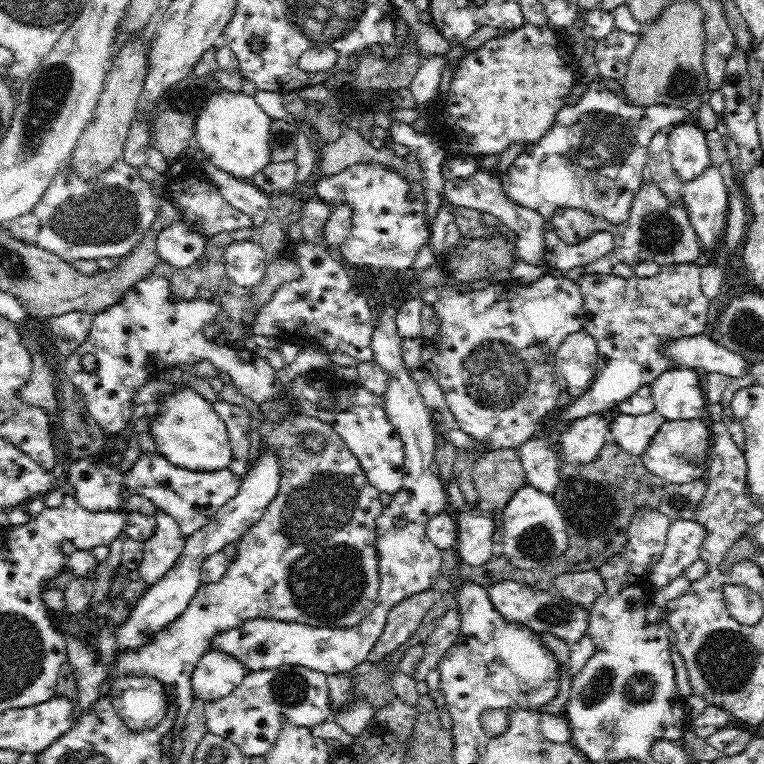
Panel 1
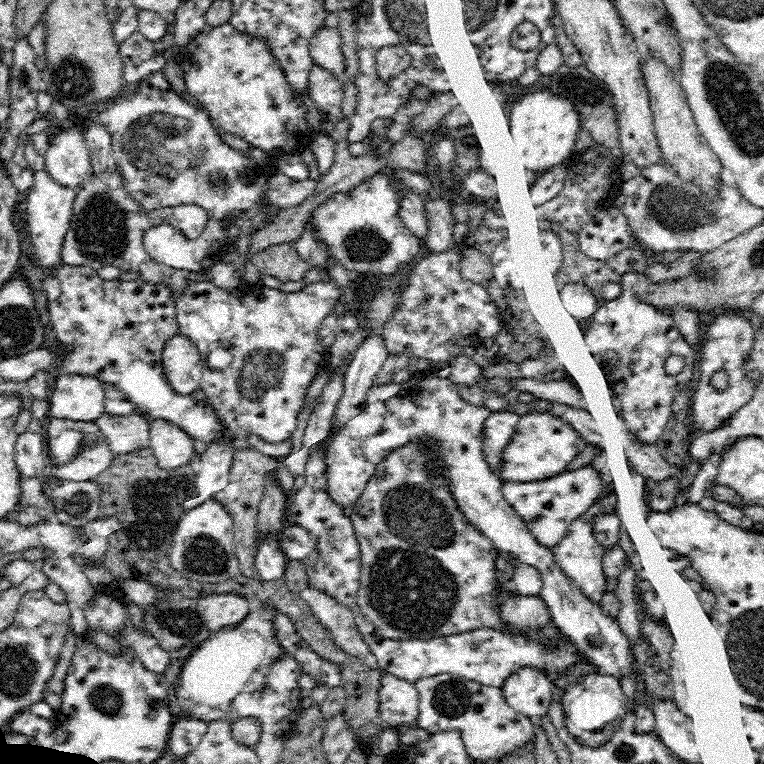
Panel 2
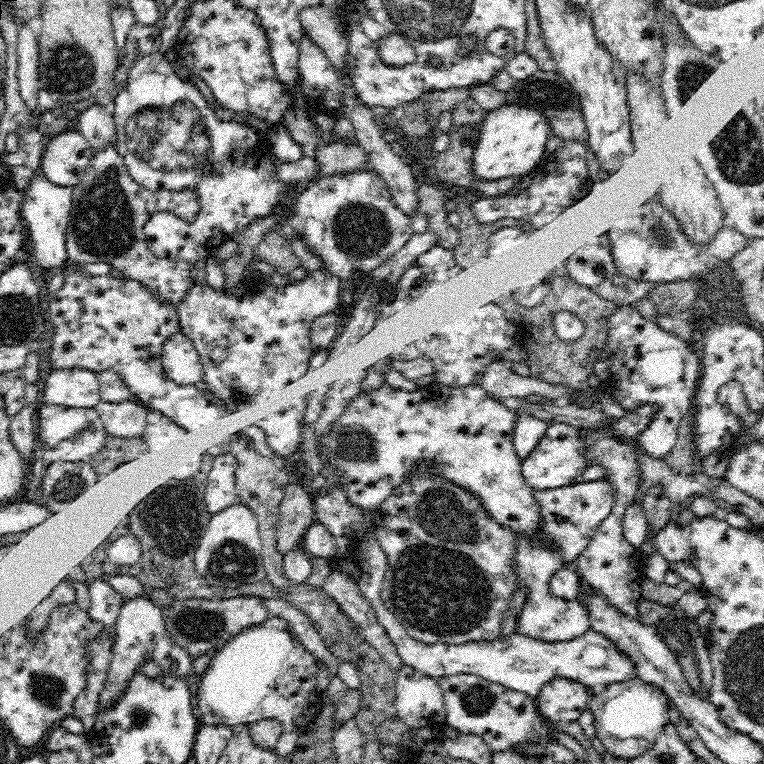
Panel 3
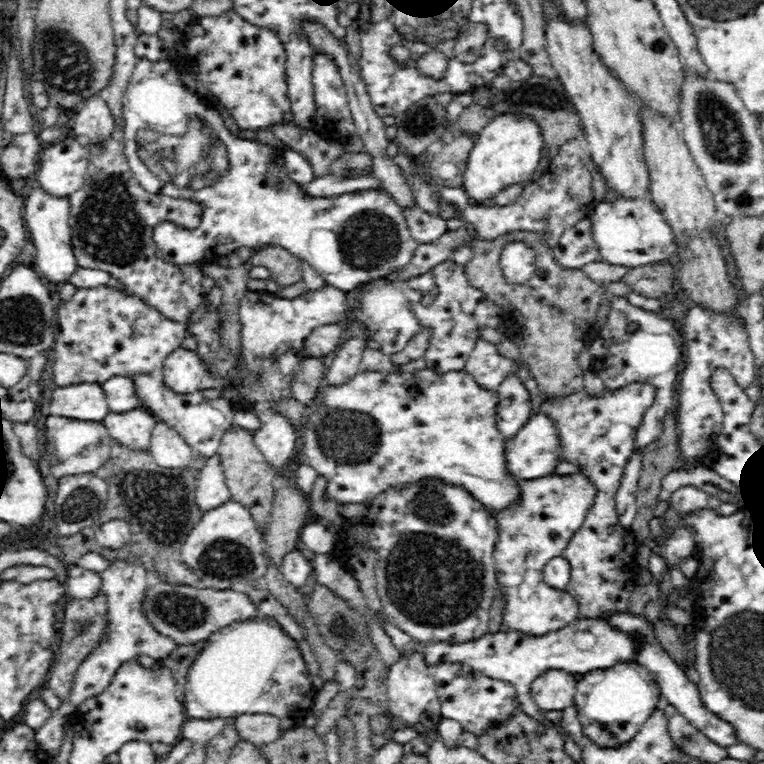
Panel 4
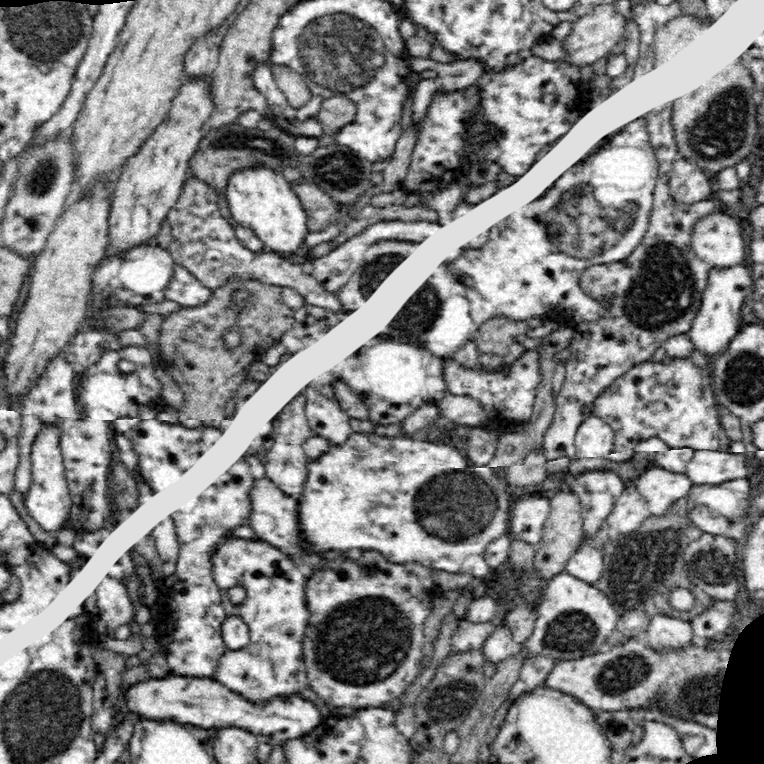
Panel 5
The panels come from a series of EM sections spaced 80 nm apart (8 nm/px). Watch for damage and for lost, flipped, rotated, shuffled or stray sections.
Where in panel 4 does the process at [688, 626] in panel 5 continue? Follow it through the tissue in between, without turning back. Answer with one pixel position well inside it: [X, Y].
[128, 636]

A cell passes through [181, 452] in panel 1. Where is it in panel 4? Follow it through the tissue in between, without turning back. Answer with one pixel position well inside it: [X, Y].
[532, 453]

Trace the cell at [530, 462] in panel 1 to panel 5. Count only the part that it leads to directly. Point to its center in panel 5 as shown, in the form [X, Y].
[586, 564]

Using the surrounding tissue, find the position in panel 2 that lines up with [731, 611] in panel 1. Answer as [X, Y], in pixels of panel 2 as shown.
[11, 619]

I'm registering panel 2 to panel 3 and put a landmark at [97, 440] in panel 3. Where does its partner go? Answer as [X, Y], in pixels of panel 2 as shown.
[102, 455]

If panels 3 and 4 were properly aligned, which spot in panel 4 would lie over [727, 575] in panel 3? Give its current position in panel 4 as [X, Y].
[717, 561]

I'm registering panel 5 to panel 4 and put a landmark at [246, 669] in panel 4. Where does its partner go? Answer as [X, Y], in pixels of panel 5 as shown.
[548, 736]

